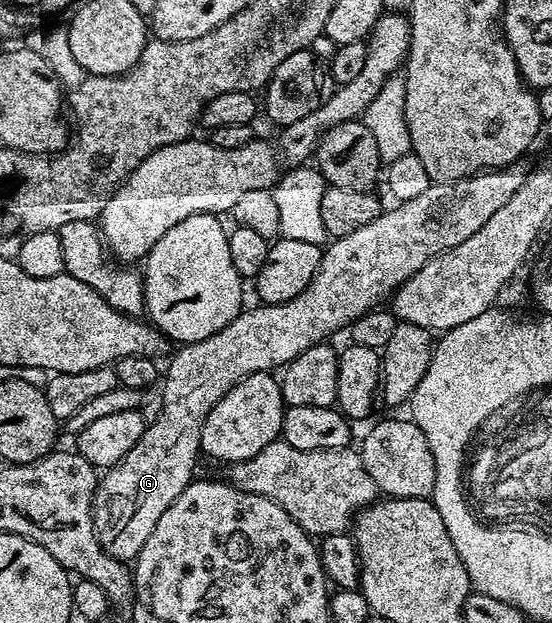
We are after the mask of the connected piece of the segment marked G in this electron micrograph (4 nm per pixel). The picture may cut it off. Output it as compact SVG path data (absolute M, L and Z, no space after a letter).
M517 162L509 164L507 168L493 168L487 172L477 172L474 176L456 180L442 180L432 182L429 187L422 191L416 198L410 198L409 201L397 203L389 210L381 211L378 218L374 218L374 222L361 226L359 230L354 230L354 234L346 234L345 236L337 236L324 248L324 257L318 266L318 270L314 274L314 278L310 282L310 286L306 286L306 290L302 290L302 294L298 294L298 298L290 298L290 302L282 302L281 304L260 304L256 308L249 307L247 310L241 311L239 316L235 316L222 331L218 334L210 334L210 338L202 338L202 342L194 342L193 344L179 345L171 353L172 361L168 364L168 373L163 373L162 384L164 380L164 390L159 393L162 410L160 417L156 421L149 423L145 427L142 438L138 438L138 442L134 446L134 450L130 450L130 454L126 454L126 458L122 458L120 463L115 464L113 468L107 469L99 477L96 485L96 497L92 499L92 521L96 527L96 537L98 542L106 550L106 554L110 554L114 558L125 562L135 561L136 555L142 550L142 546L146 546L146 538L150 538L150 534L154 534L154 526L158 526L158 518L162 518L162 514L166 514L166 510L171 506L182 494L182 490L186 490L186 486L192 483L196 468L196 456L201 455L200 439L202 438L202 426L206 422L206 414L210 414L210 410L214 410L214 406L218 406L218 402L223 396L231 390L235 384L242 378L246 378L252 372L272 372L273 370L283 369L294 358L298 358L298 354L302 354L302 350L306 350L310 346L327 341L328 336L335 334L339 328L347 329L358 318L362 318L362 314L372 311L373 308L383 305L385 301L391 297L392 293L400 288L410 277L418 274L418 270L422 270L422 266L426 266L426 262L431 256L437 256L439 252L444 252L447 248L458 246L458 242L466 242L466 238L470 238L470 234L474 234L474 230L482 230L482 226L486 226L486 222L490 222L490 214L494 214L502 206L506 206L506 202L510 202L510 194L514 194L524 181L526 168L523 163Z

